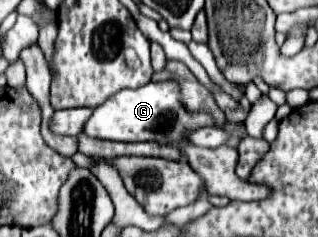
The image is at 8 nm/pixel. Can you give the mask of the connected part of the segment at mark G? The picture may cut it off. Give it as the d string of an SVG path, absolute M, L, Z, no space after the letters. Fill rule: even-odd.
M149 82L141 88L125 88L117 94L109 96L101 106L97 106L91 118L85 122L83 132L91 138L103 140L119 140L119 142L147 142L159 140L161 144L175 146L185 138L187 130L195 130L201 126L215 126L209 114L197 112L191 114L179 102L179 90L175 82Z

